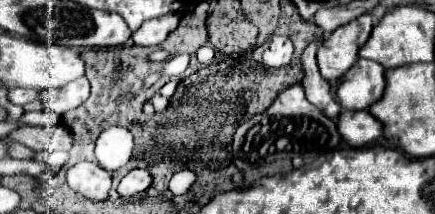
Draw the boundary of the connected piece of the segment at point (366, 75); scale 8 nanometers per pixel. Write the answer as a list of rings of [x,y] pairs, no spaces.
[[[359,59],[359,63],[355,63],[345,77],[333,83],[335,99],[343,109],[351,111],[369,109],[381,99],[383,91],[385,67],[379,67],[379,63],[373,63],[371,59]]]

